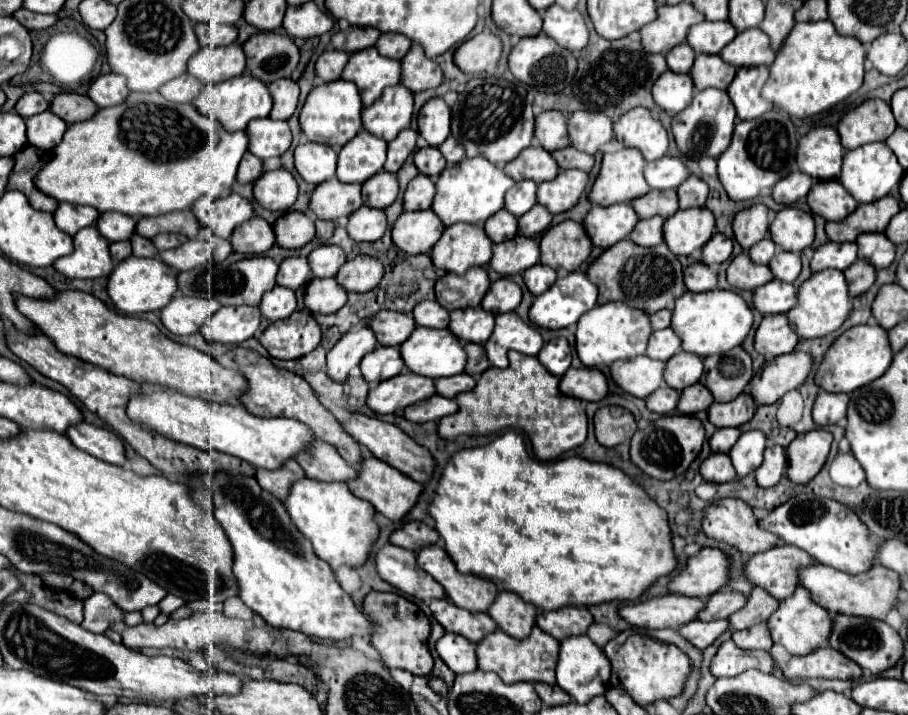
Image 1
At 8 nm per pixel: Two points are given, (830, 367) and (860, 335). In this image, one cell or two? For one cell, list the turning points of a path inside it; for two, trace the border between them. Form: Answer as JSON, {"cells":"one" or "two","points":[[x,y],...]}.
{"cells":"one","points":[[849,346]]}

